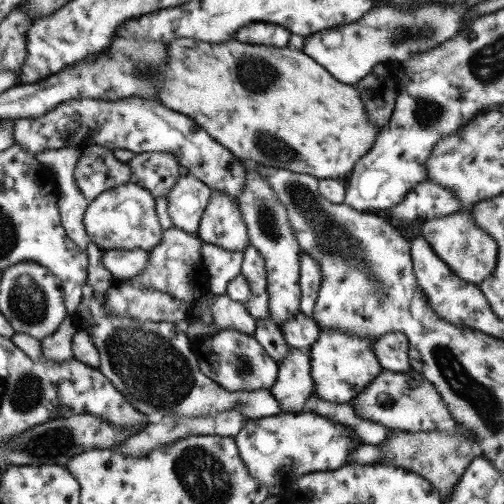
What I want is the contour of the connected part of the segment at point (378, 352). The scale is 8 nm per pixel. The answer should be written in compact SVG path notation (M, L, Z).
M389 332L374 339L372 351L383 369L405 372L411 368L409 362L408 337L402 332Z

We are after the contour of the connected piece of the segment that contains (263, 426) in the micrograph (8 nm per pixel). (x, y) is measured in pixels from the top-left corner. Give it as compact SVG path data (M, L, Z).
M312 411L298 413L282 412L274 416L267 416L258 419L256 422L249 420L244 425L240 433L233 438L244 467L262 484L270 495L282 495L285 484L297 480L298 477L318 471L333 471L346 464L346 459L351 453L352 443L359 440L355 436L352 428L340 425L320 416Z

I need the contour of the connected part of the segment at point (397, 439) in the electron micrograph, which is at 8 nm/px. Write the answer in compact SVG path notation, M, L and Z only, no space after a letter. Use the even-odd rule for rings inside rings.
M446 430L416 433L394 432L394 435L390 435L385 442L378 446L382 448L383 456L375 464L398 466L419 474L437 489L437 492L443 496L444 502L449 498L454 486L472 463L472 460L479 456L476 452L477 445L473 440Z

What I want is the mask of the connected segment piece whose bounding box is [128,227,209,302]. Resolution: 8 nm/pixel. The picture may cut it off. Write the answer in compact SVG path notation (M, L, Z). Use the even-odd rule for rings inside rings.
M176 227L164 230L160 243L150 251L146 268L128 281L142 287L160 289L184 302L197 300L209 286L207 270L200 254L202 242L196 233L184 232Z

